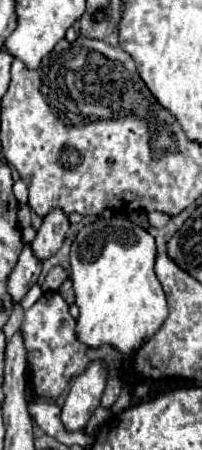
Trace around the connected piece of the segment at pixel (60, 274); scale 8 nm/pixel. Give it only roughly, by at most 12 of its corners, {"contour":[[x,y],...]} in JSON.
{"contour":[[62,266],[48,272],[42,290],[56,292],[68,278]]}

